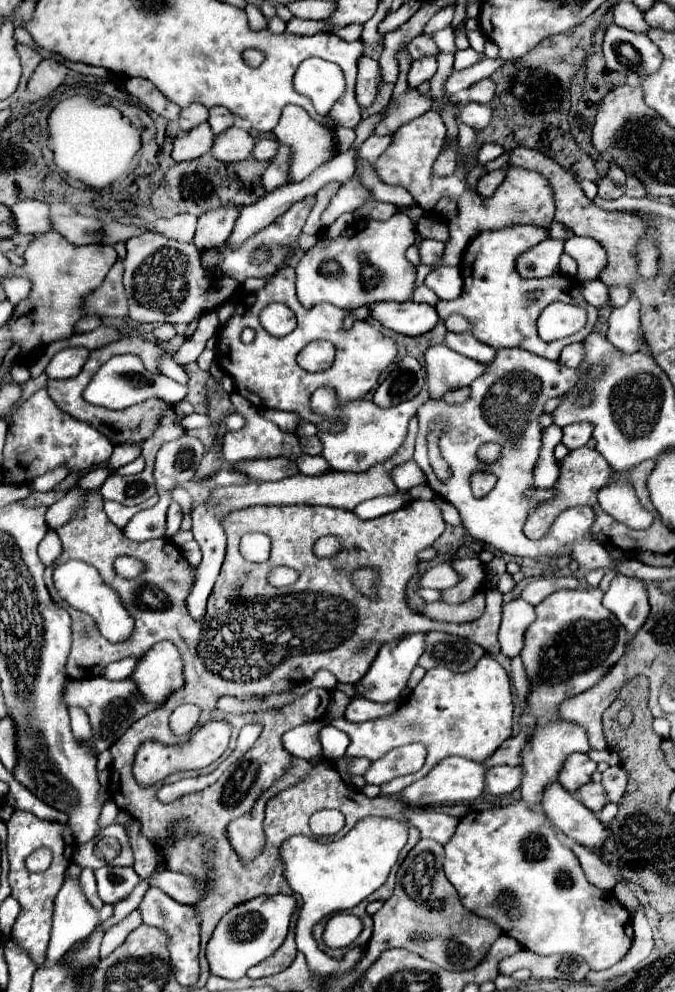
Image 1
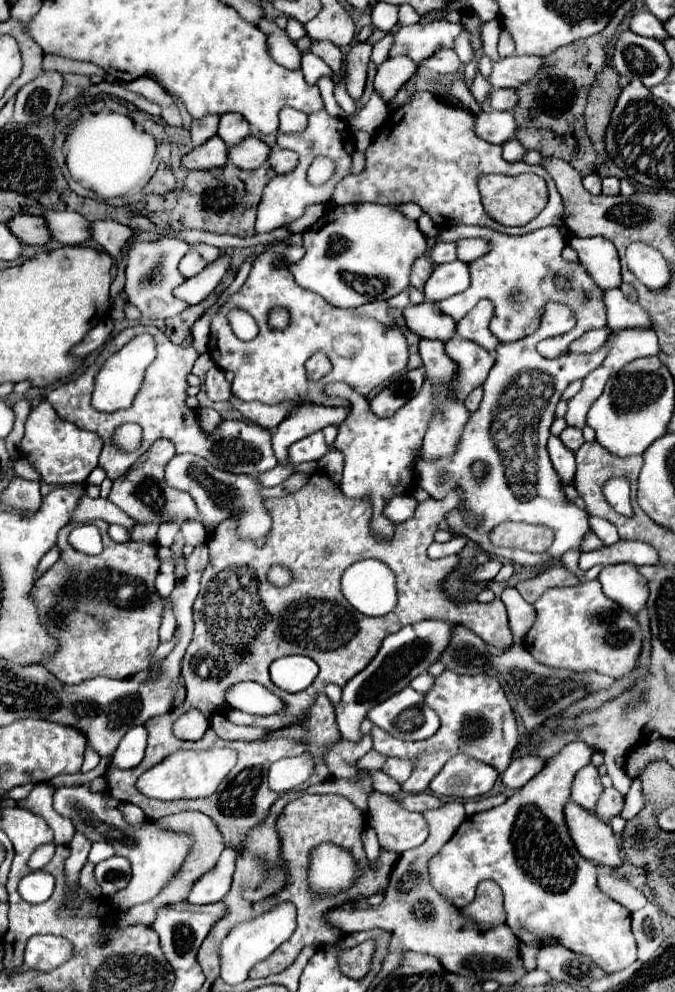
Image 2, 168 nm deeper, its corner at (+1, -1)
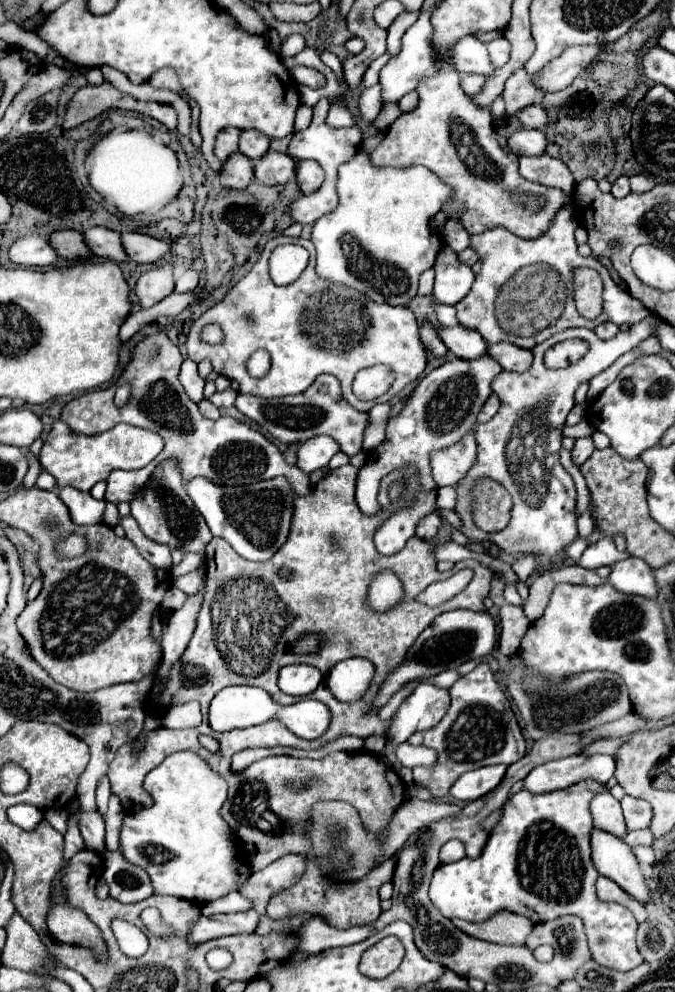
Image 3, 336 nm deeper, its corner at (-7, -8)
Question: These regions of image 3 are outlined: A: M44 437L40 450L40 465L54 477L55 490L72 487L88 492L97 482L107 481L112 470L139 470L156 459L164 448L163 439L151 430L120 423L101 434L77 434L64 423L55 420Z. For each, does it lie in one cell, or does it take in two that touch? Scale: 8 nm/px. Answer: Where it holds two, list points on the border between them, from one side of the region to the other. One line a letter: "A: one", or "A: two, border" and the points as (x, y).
A: one

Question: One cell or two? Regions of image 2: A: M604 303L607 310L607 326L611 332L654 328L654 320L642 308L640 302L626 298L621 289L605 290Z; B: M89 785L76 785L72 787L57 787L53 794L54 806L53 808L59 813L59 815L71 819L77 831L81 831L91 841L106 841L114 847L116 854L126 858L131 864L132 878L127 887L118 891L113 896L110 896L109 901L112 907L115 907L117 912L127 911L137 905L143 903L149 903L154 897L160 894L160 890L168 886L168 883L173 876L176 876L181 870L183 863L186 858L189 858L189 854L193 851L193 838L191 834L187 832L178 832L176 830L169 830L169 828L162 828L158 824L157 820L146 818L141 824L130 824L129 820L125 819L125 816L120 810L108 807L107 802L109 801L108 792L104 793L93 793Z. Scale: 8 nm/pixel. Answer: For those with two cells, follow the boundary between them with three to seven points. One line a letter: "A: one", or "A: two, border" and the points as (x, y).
A: one
B: one

